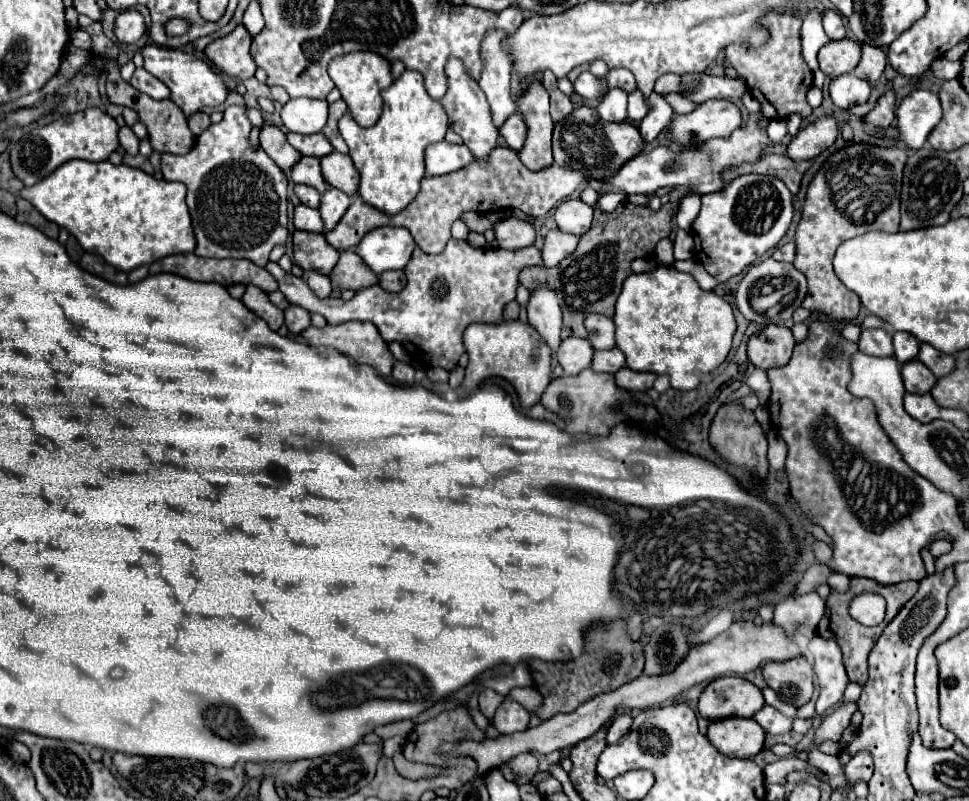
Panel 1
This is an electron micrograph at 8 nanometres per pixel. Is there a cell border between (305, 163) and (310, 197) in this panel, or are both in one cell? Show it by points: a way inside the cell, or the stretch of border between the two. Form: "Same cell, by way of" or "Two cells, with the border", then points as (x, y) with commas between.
Two cells, with the border (293, 185), (306, 184), (307, 186), (312, 186), (313, 188), (315, 188), (315, 190), (318, 190), (322, 195)

